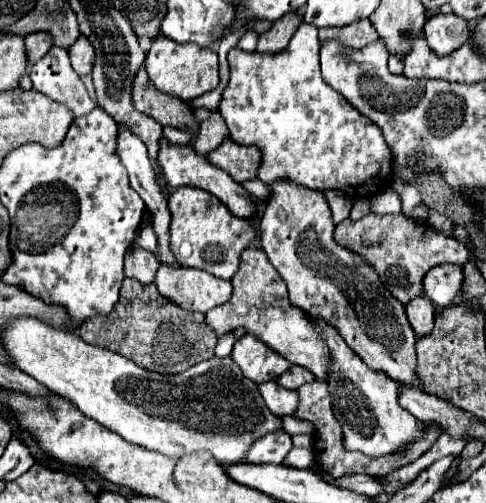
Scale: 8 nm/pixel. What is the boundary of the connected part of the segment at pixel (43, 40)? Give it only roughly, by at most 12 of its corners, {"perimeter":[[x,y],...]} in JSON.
{"perimeter":[[49,34],[25,36],[29,64],[35,64],[53,46]]}

